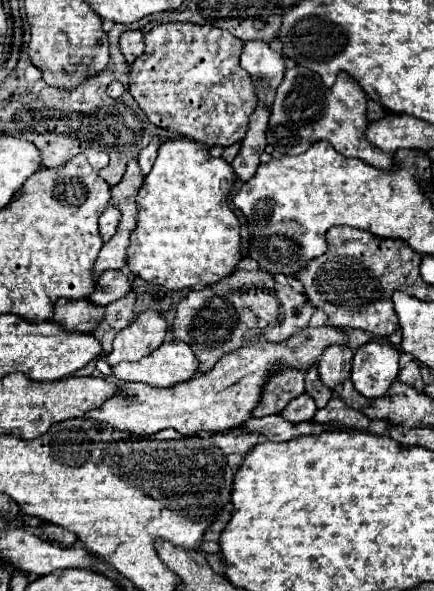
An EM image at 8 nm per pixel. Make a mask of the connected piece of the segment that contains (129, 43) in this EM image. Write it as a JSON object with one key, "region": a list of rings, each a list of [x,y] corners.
{"region":[[[127,30],[121,34],[121,52],[125,56],[125,60],[131,64],[137,56],[143,54],[145,42],[143,42],[143,32],[139,30]]]}

